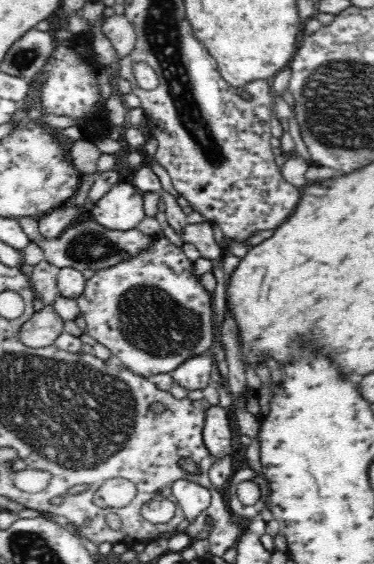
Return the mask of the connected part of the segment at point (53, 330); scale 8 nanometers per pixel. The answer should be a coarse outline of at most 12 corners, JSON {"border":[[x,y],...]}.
{"border":[[45,304],[21,325],[21,344],[37,349],[54,344],[64,320]]}

